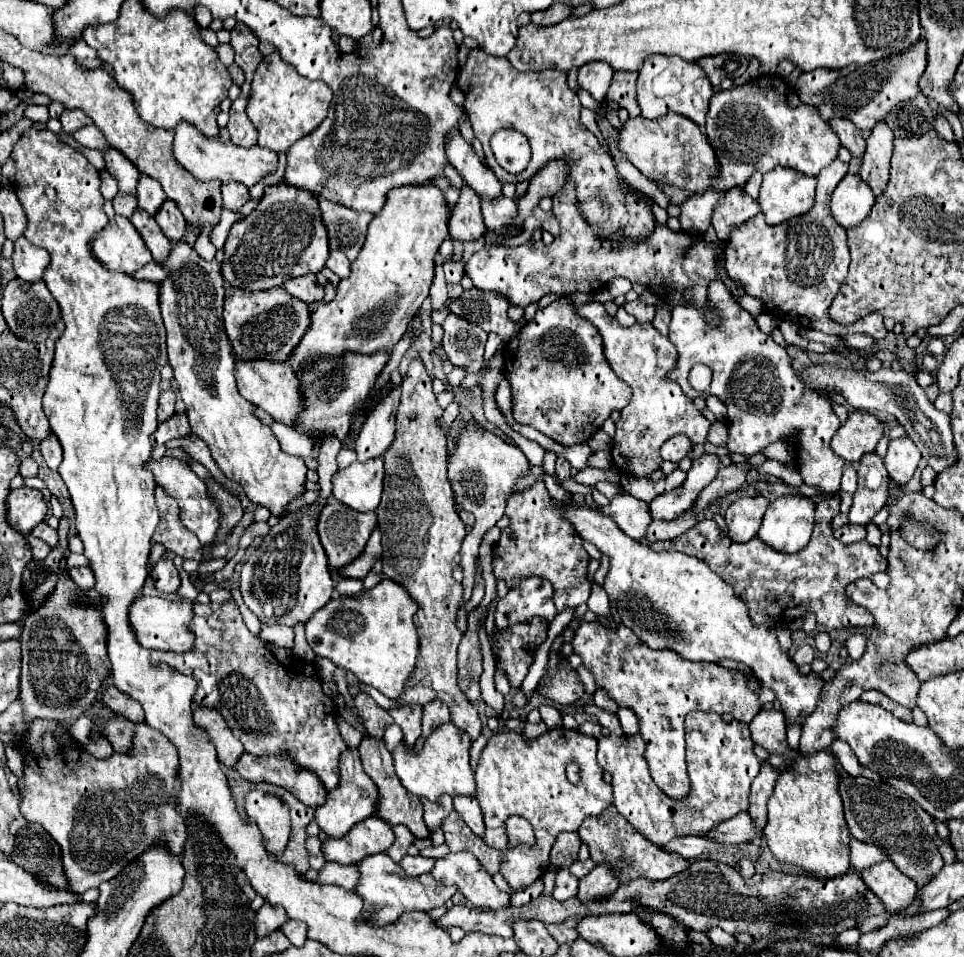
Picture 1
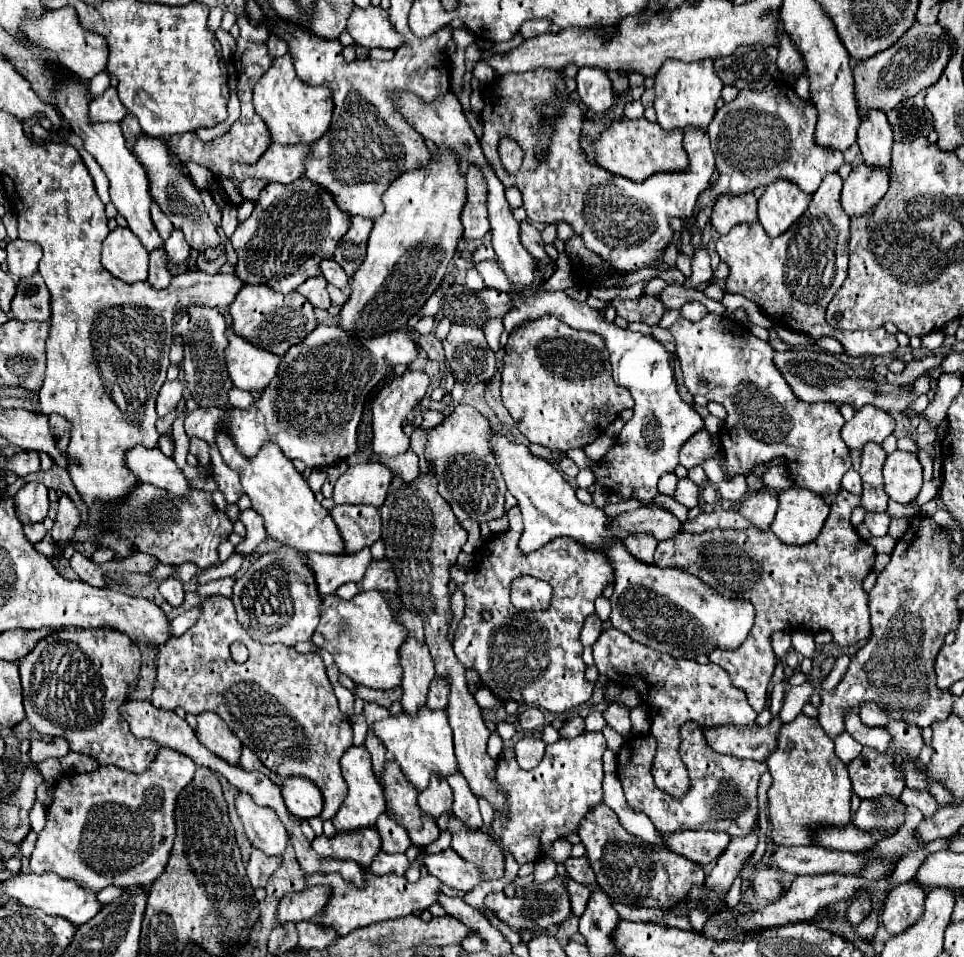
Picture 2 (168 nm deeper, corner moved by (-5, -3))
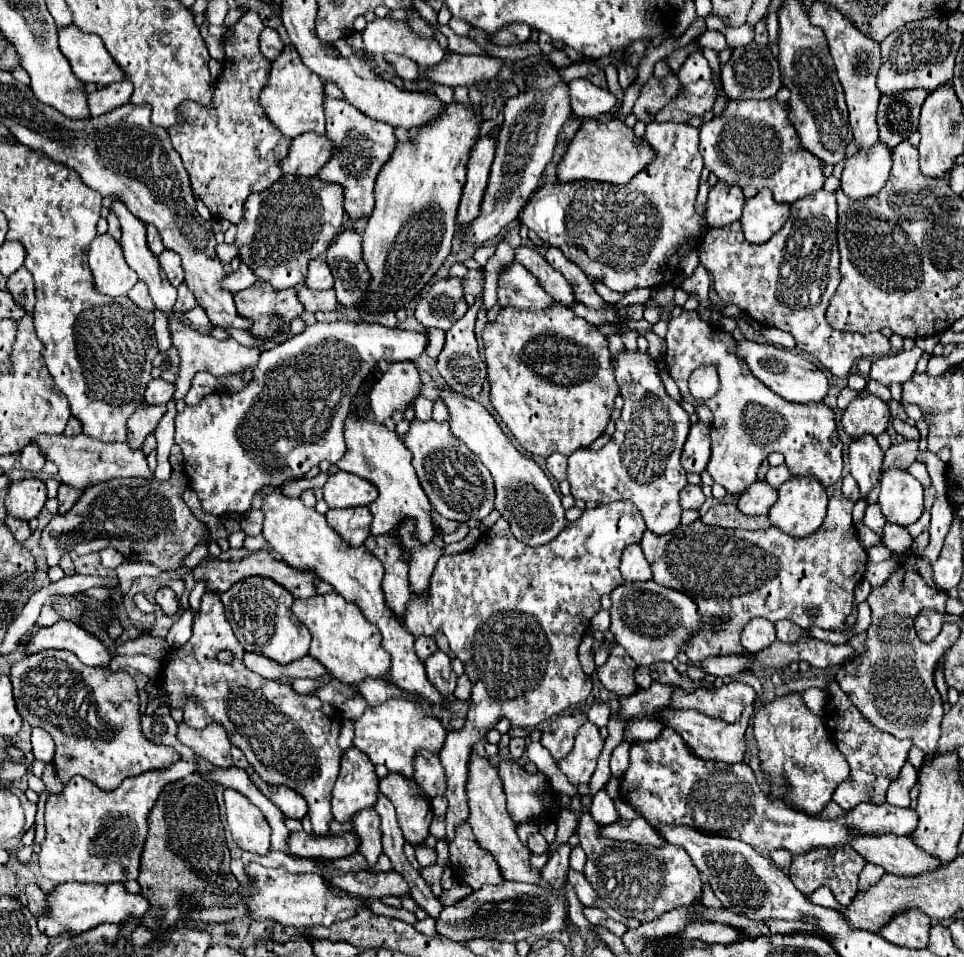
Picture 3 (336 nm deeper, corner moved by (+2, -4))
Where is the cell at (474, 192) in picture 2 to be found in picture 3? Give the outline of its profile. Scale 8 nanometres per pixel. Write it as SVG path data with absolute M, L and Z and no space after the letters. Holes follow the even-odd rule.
M482 137L470 151L468 159L468 177L464 185L464 195L460 201L458 209L458 225L466 229L478 215L480 215L480 205L486 193L488 177L490 177L490 165L494 159L494 139L492 137Z

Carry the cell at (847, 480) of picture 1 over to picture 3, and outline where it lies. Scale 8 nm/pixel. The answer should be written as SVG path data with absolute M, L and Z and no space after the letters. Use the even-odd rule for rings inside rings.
M852 475L842 477L842 493L844 493L844 497L846 497L846 499L850 499L852 503L856 503L856 501L860 499L858 485L856 485L856 481L854 481L854 477L852 477Z

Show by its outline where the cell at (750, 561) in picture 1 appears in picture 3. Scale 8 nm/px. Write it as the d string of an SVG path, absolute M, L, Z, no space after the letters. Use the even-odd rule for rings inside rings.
M836 491L830 497L826 517L820 529L804 539L788 537L786 533L780 533L780 529L770 527L764 531L742 531L742 529L722 529L722 527L710 527L702 521L694 521L690 525L678 525L672 533L666 535L654 535L652 531L646 531L640 545L644 549L644 555L652 567L654 581L664 587L680 589L688 597L692 597L700 609L700 615L704 619L726 615L730 617L730 623L726 623L718 633L702 631L688 643L686 655L690 661L706 661L714 657L728 657L728 655L744 655L740 653L740 633L744 625L754 617L764 617L772 623L780 619L788 619L802 629L808 629L810 625L830 629L830 631L842 631L846 629L846 619L852 613L854 607L854 589L860 583L860 569L864 573L864 565L868 561L868 553L862 547L862 543L856 537L854 523L852 523L852 507L854 503L848 501L840 491Z

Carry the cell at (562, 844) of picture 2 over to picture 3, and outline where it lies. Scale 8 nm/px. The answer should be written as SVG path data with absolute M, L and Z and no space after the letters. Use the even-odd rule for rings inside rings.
M534 833L528 837L528 849L534 853L534 855L542 855L546 849L548 849L548 843L544 839L542 833Z

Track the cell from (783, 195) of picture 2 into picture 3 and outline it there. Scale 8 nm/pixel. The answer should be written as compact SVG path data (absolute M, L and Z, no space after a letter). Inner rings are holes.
M762 189L752 199L746 201L740 223L746 241L766 243L774 233L782 229L788 217L790 217L790 205L774 201L772 191Z

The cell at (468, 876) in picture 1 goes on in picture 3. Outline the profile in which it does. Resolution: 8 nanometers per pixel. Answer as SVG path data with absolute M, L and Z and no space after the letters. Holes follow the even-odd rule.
M418 845L416 847L416 859L422 867L428 867L428 865L434 865L436 863L436 849L434 847L424 847L424 845Z

